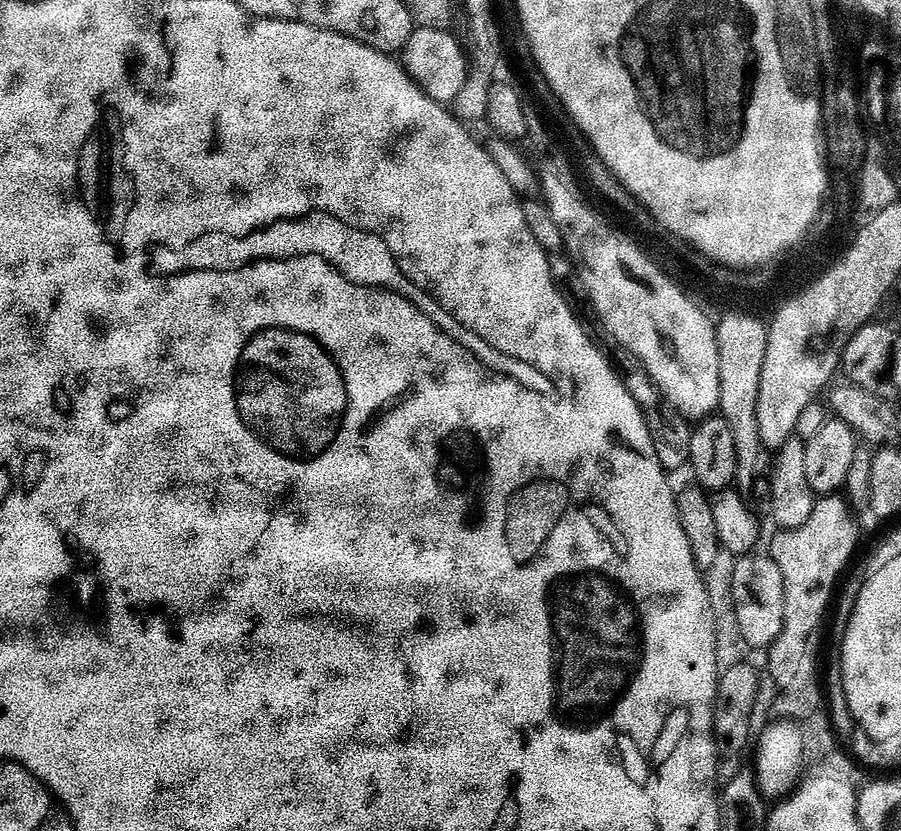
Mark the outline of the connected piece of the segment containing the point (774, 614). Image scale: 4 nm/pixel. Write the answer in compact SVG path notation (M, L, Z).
M749 554L747 556L741 556L735 561L736 565L732 568L732 600L734 602L734 608L736 610L736 624L740 627L740 636L749 644L752 648L761 648L761 650L767 650L771 648L772 644L778 638L778 634L782 634L782 626L784 625L784 619L786 618L786 582L782 582L782 570L778 570L778 562L772 560L771 555L764 554Z

